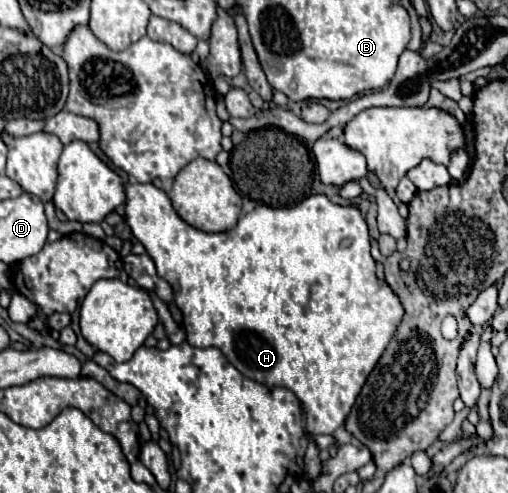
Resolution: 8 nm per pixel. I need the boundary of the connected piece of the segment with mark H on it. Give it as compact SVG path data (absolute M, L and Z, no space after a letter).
M141 182L127 184L125 194L127 194L125 220L131 226L133 236L147 248L147 254L153 258L159 276L163 280L167 280L169 286L173 288L173 300L183 314L183 328L187 332L187 342L197 348L219 348L225 354L225 358L229 358L229 362L241 374L247 374L251 380L261 382L265 386L283 386L283 388L289 388L291 392L295 392L295 396L299 398L301 408L307 416L305 430L311 436L331 434L339 426L343 426L361 386L365 384L373 366L385 352L389 340L397 332L397 326L403 318L401 300L397 298L397 294L393 294L393 288L385 280L379 280L375 276L375 260L369 252L369 248L371 248L369 230L367 230L365 218L359 212L359 208L357 206L339 206L339 204L333 204L323 194L313 194L291 208L271 208L271 206L259 204L253 212L241 216L235 228L231 228L227 232L219 232L219 234L209 234L209 232L201 232L201 230L189 226L185 220L181 220L179 214L175 212L175 208L171 206L169 196L163 190L155 188L153 184L141 184Z

